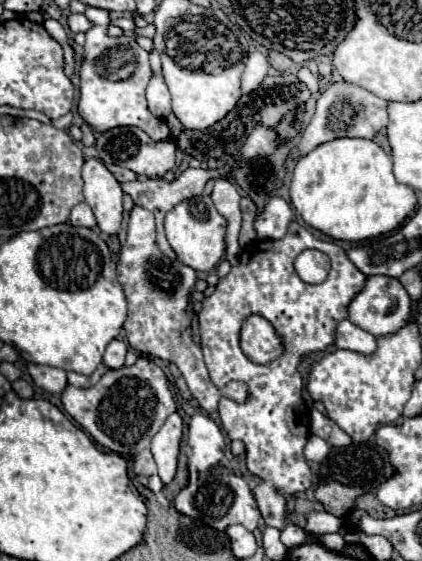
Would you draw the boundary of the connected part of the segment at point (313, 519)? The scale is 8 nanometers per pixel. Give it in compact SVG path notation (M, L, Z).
M312 512L308 516L308 524L306 524L306 532L314 532L314 534L328 534L328 532L340 532L340 528L344 526L344 522L340 518L336 518L334 514L326 514L326 512Z

